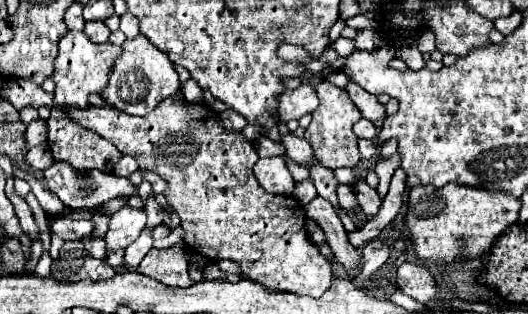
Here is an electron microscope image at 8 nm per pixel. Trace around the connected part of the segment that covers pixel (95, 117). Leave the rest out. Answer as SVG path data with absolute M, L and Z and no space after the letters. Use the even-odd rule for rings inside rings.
M171 96L159 102L159 106L155 106L155 110L143 118L97 106L89 106L87 110L71 108L69 114L81 126L113 142L123 154L133 156L141 168L157 172L167 180L169 188L165 190L165 196L169 206L181 218L185 244L191 250L197 250L209 260L235 260L241 266L243 278L263 284L269 290L287 290L301 296L319 298L331 286L331 264L307 238L305 210L301 202L297 202L293 196L269 194L259 186L259 182L255 182L253 164L259 158L255 146L239 132L227 132L223 126L219 126L219 116L209 106L181 102L177 96Z

